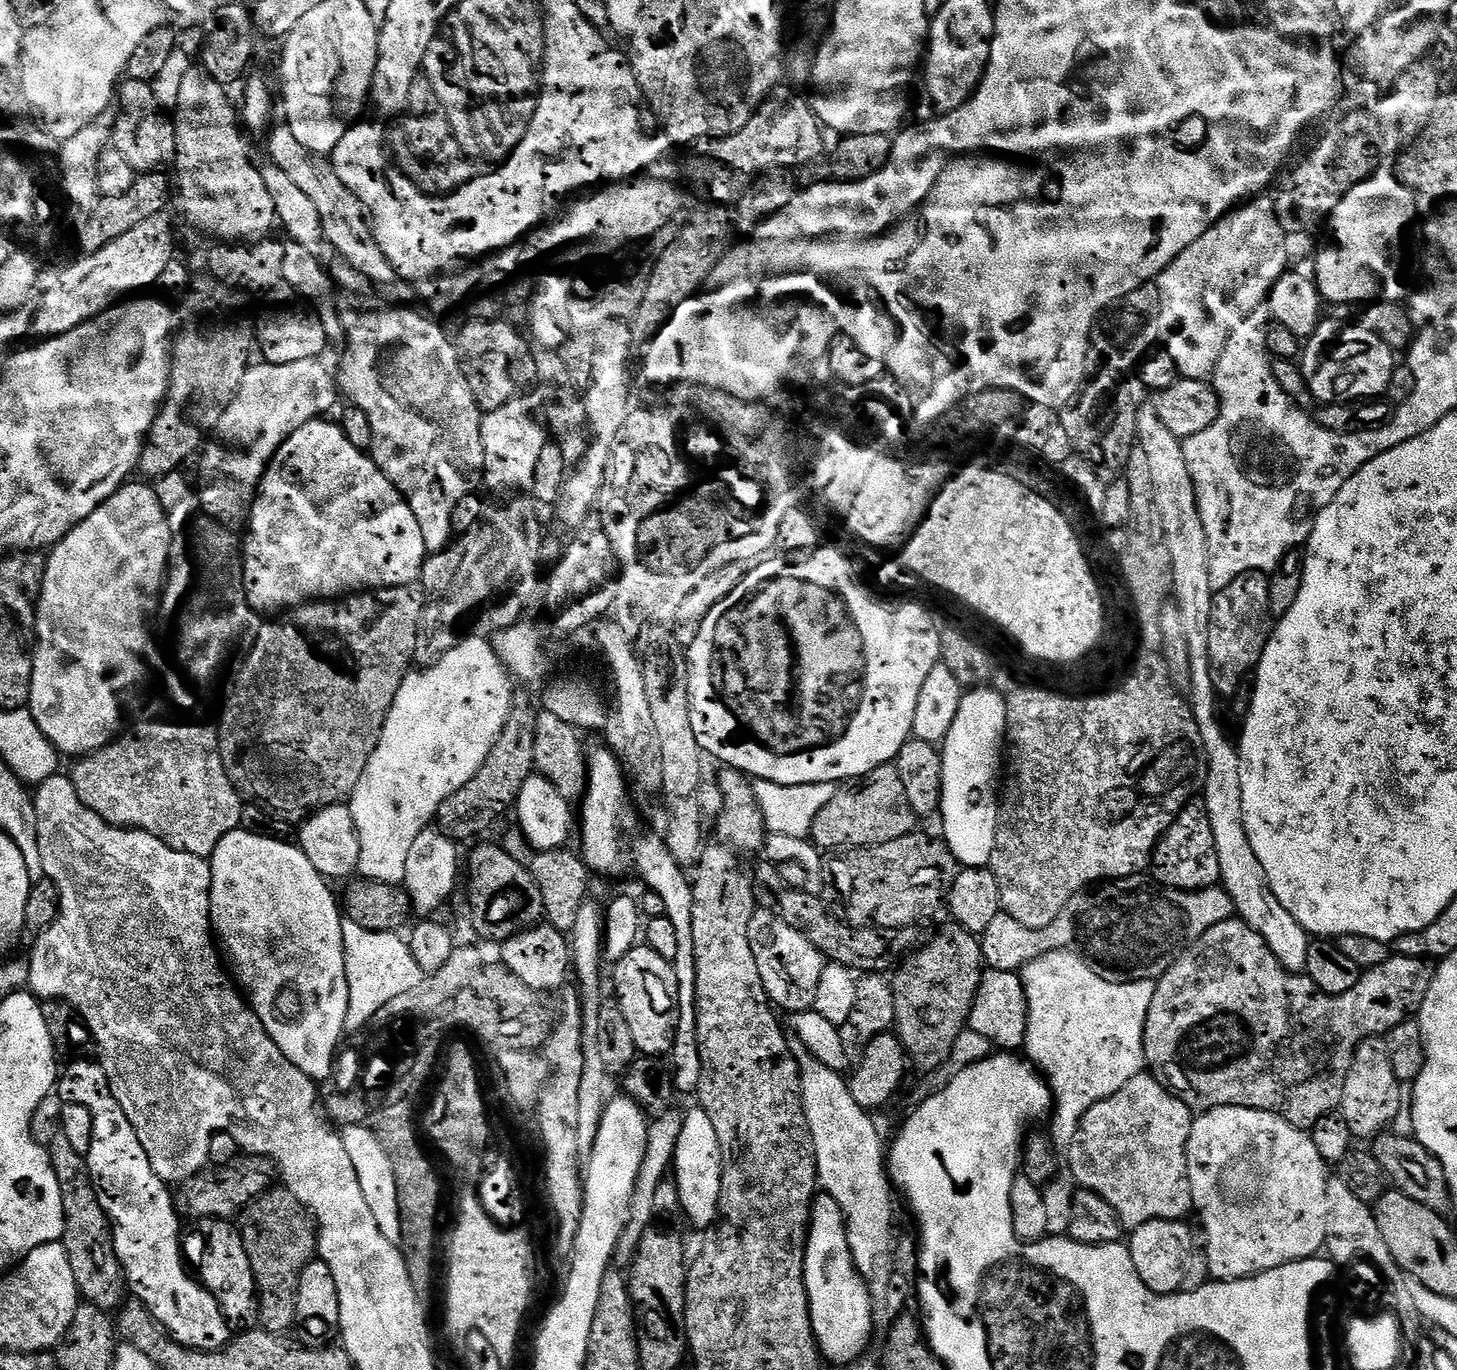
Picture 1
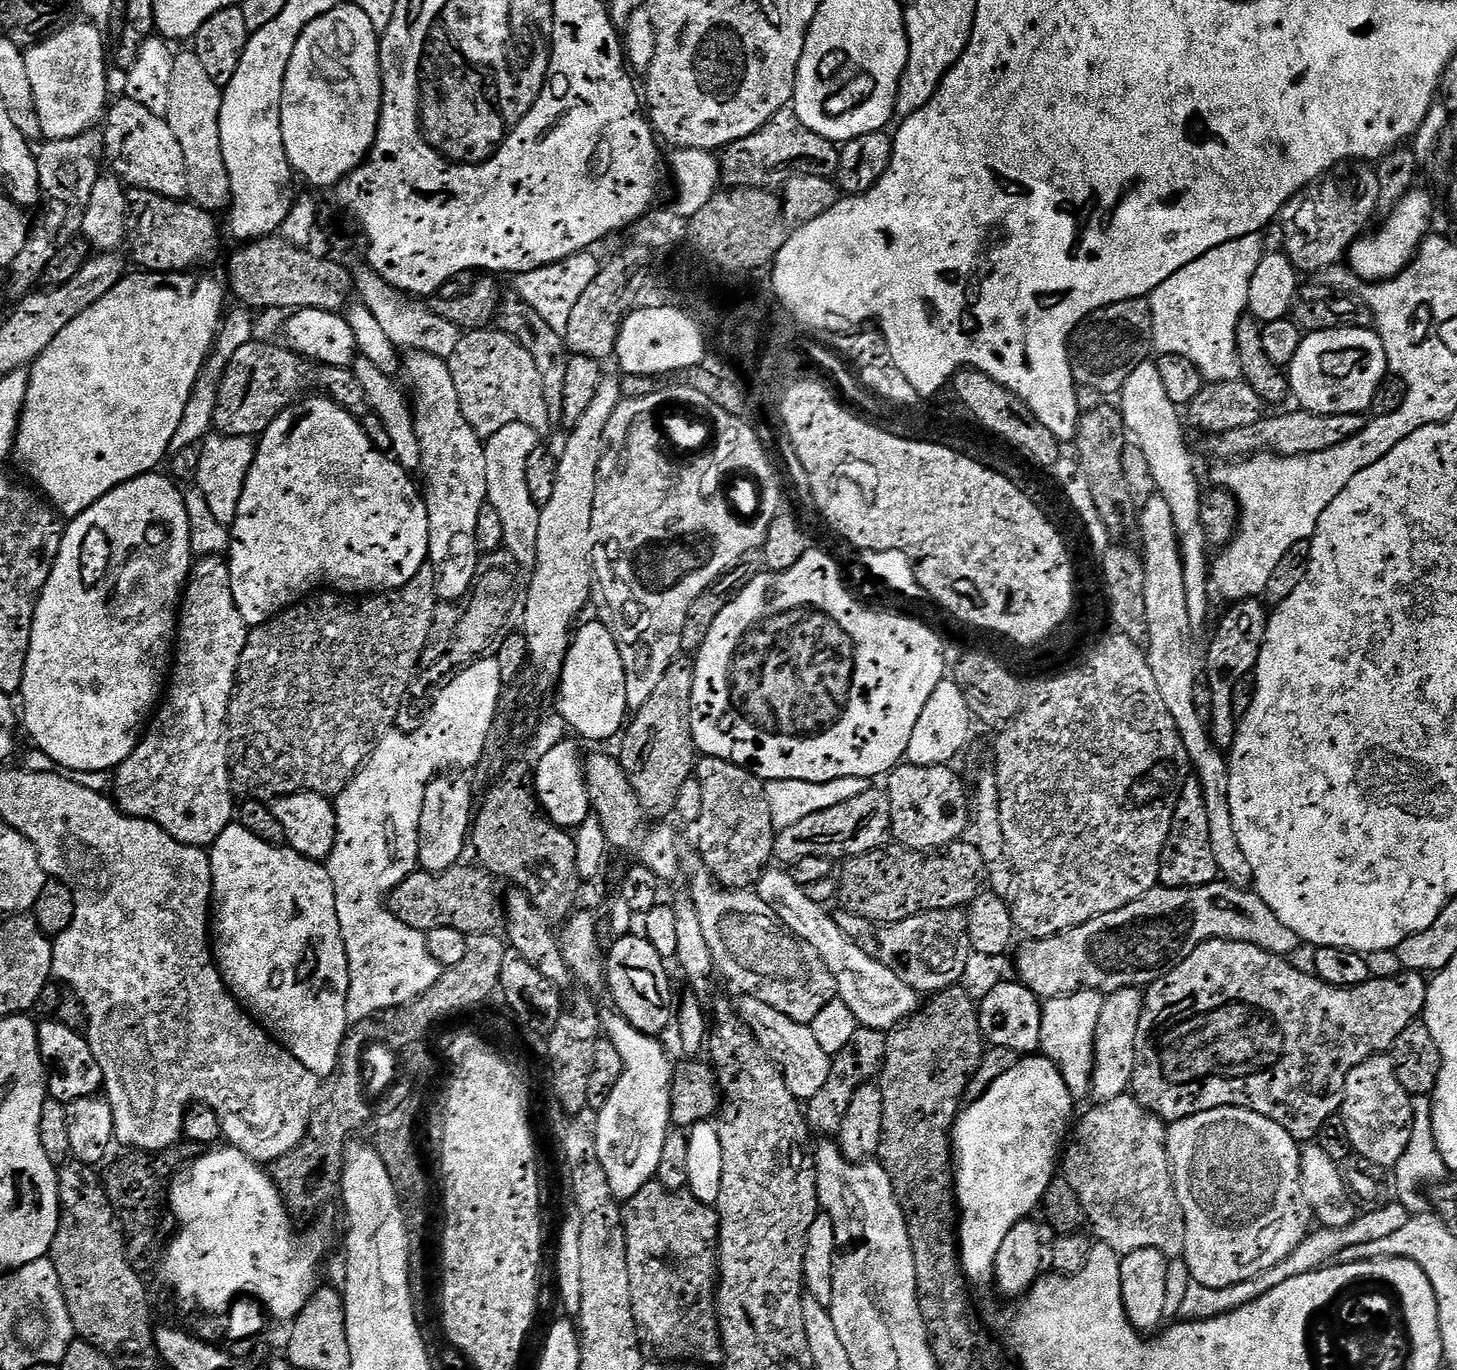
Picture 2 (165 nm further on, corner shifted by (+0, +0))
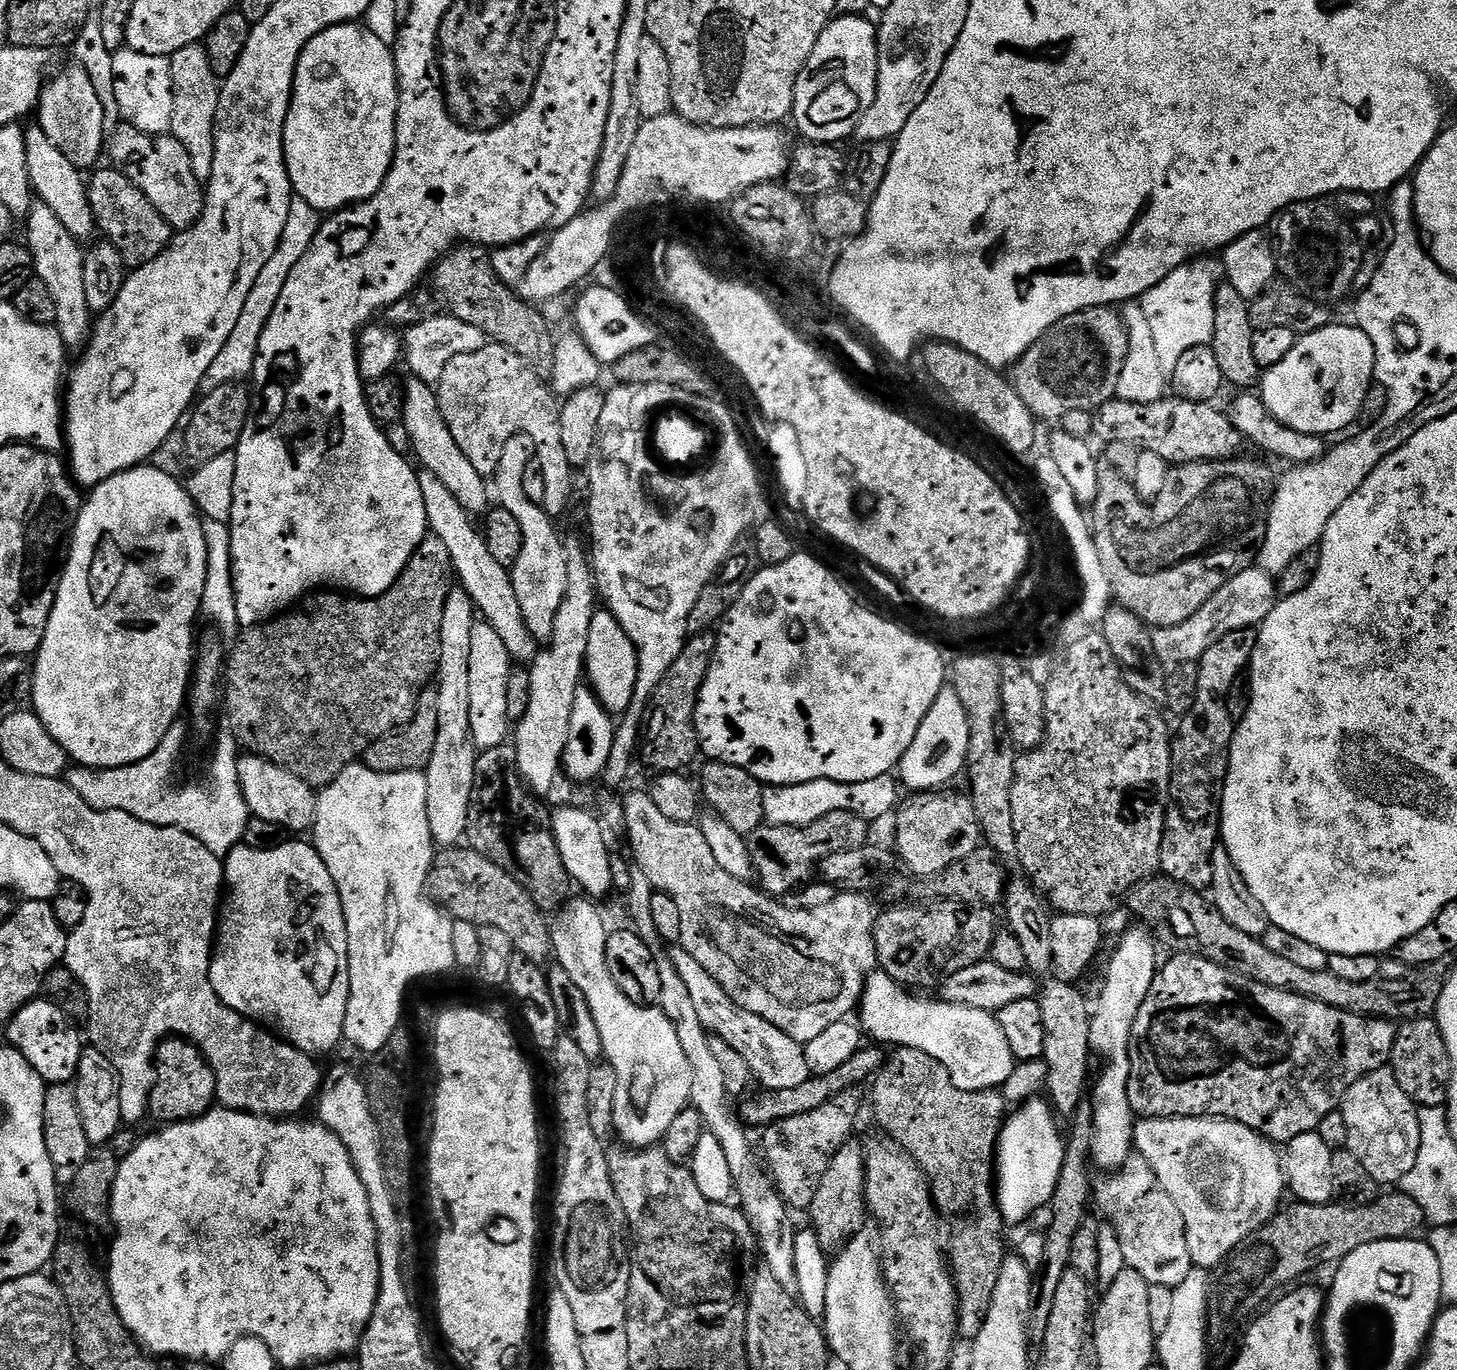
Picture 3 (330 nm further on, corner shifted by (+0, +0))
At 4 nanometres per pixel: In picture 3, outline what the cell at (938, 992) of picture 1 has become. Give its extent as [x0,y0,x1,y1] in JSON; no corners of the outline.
[871,1048,1006,1338]

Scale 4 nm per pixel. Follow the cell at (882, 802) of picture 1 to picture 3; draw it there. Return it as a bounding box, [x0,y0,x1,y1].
[747,812,869,898]

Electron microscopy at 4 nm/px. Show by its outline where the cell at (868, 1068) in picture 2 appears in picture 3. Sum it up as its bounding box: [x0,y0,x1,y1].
[762,1090,860,1209]

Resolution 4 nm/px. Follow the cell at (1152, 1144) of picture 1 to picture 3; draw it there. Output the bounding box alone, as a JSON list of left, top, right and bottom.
[1094,1154,1194,1289]

